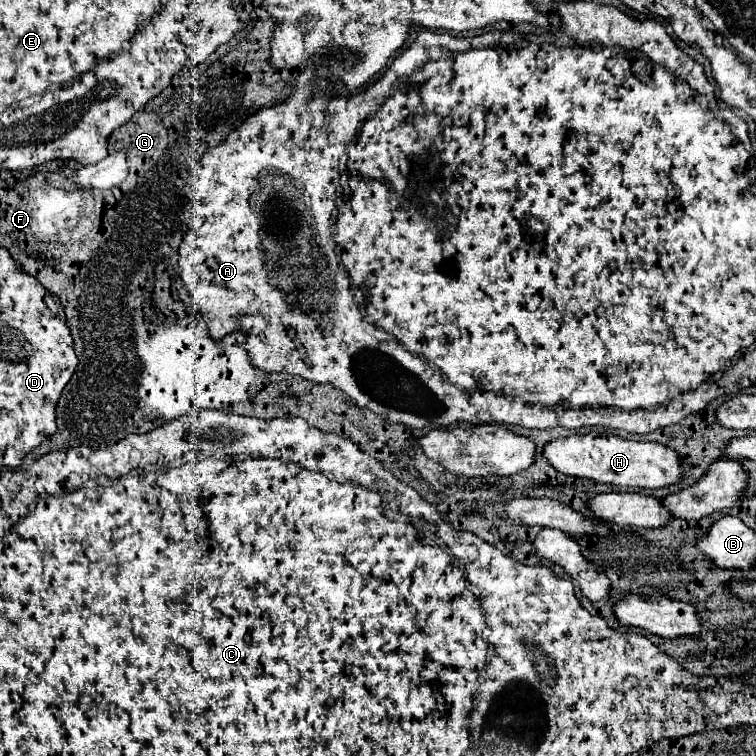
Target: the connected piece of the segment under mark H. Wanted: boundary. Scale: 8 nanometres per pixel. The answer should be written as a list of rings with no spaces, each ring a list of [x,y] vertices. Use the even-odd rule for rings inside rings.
[[[570,435],[558,437],[544,445],[542,457],[560,473],[586,477],[596,483],[610,483],[618,487],[646,487],[660,489],[672,485],[682,475],[680,457],[670,447],[650,441],[632,441],[618,435]]]

